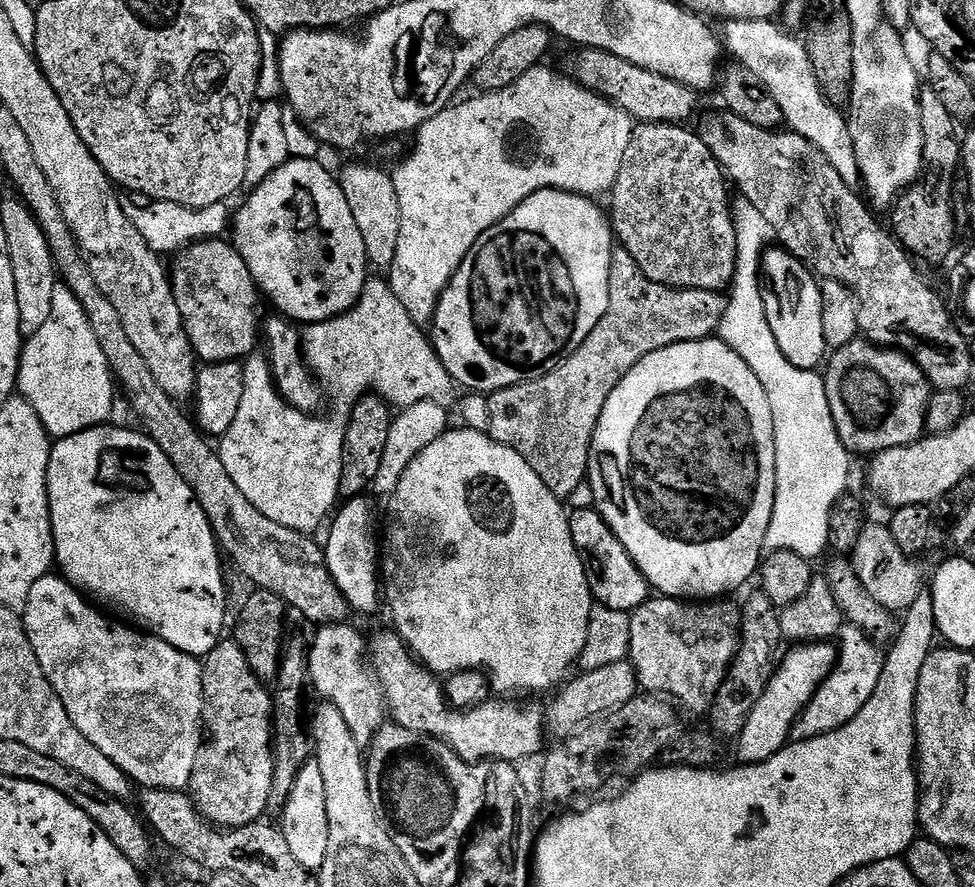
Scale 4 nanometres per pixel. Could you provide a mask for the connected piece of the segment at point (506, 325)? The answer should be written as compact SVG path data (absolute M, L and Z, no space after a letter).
M557 188L538 190L474 242L447 290L440 295L430 325L432 346L461 389L491 394L542 378L542 374L550 374L550 370L566 362L586 342L590 330L598 326L610 302L614 229L605 209L603 212L596 204L593 197Z

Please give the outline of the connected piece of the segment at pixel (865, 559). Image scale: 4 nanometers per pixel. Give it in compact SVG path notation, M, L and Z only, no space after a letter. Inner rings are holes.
M868 522L865 524L858 538L857 545L850 553L850 559L862 586L887 612L893 614L903 614L907 612L910 606L914 606L914 598L925 591L926 576L915 568L910 557L898 550L898 542L894 542L891 527Z

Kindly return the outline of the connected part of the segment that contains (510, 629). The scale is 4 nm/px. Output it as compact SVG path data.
M457 427L444 432L438 442L430 442L430 446L426 446L426 450L422 450L422 454L418 454L410 466L406 466L406 474L402 474L396 491L387 501L389 520L388 529L382 532L382 580L386 585L386 604L392 607L392 620L396 623L393 624L394 631L403 638L412 655L441 678L447 678L454 672L479 668L488 673L493 693L551 693L569 679L572 664L574 668L579 661L586 646L586 630L594 607L584 563L570 534L568 512L561 500L546 486L546 482L534 474L530 462L526 462L522 454L510 450L510 446L502 446L487 432Z

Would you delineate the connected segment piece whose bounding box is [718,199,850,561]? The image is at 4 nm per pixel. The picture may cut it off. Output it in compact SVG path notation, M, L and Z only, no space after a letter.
M741 199L739 203L734 208L740 251L736 259L736 279L727 297L728 309L720 323L718 336L726 346L736 351L750 370L754 370L758 382L762 382L766 390L766 398L770 398L770 410L774 414L776 497L774 514L764 539L765 549L769 553L794 550L794 554L802 554L807 560L815 561L816 556L829 551L831 511L849 487L850 453L838 438L823 375L816 370L794 366L786 354L778 350L778 342L774 342L774 330L770 330L766 318L760 275L761 259L774 240L772 227L748 200Z

